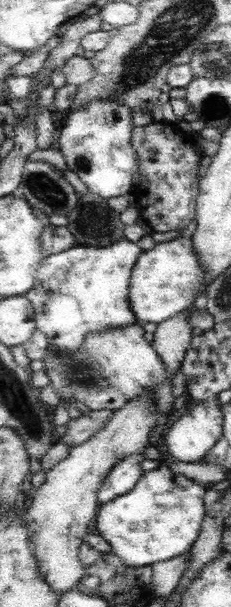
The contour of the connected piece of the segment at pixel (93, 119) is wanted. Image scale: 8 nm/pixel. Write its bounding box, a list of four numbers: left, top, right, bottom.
[57,101,139,200]

